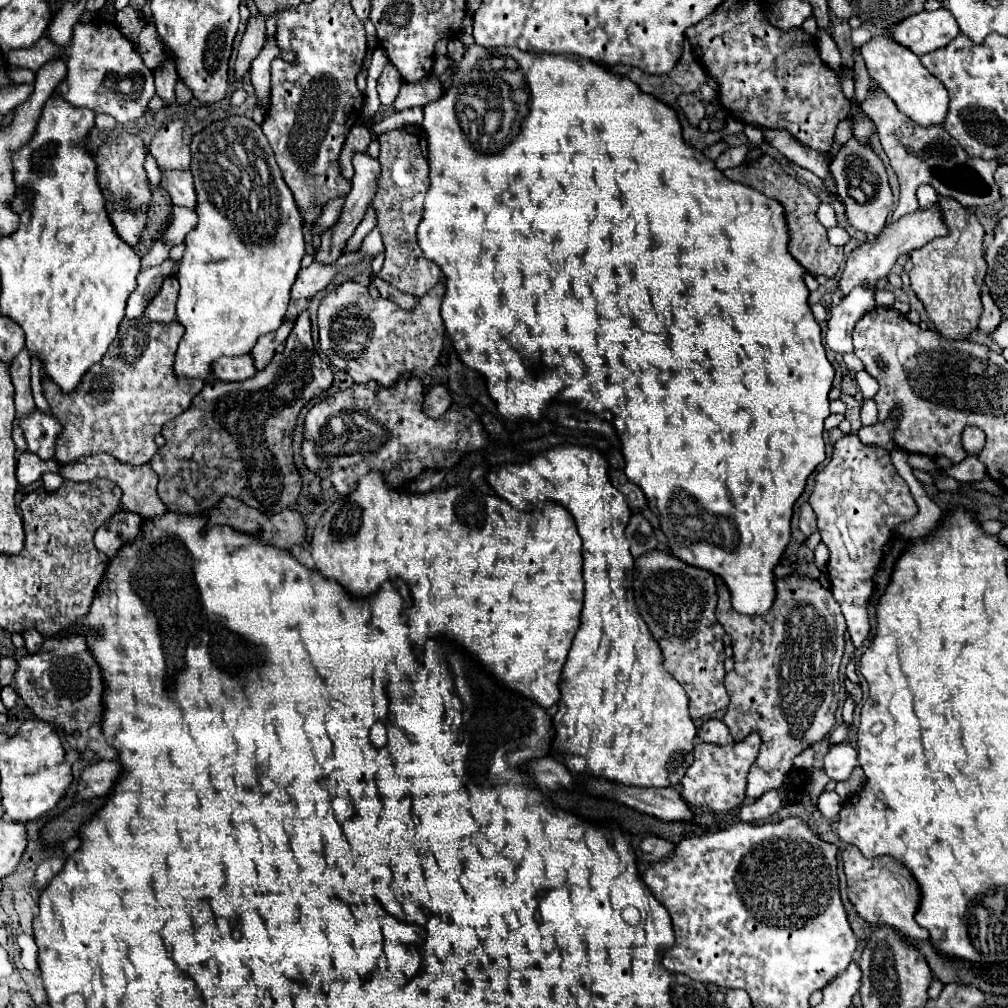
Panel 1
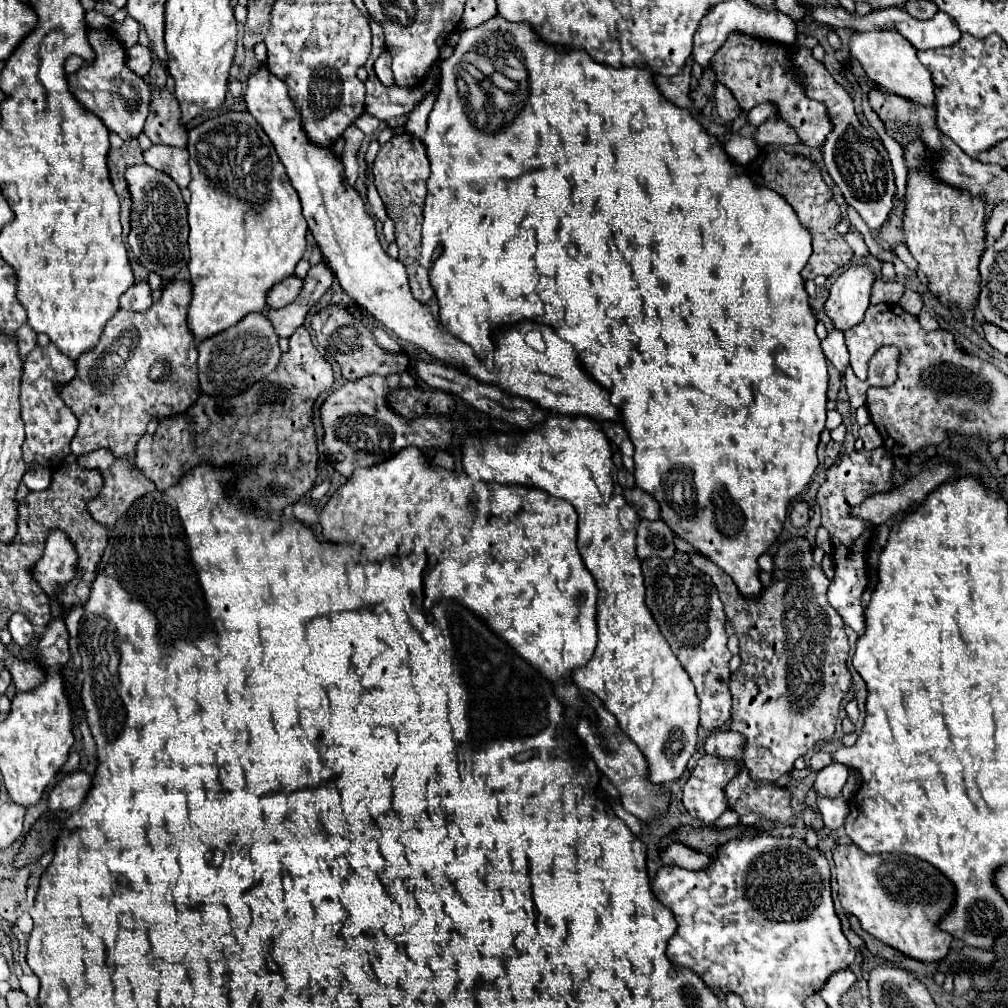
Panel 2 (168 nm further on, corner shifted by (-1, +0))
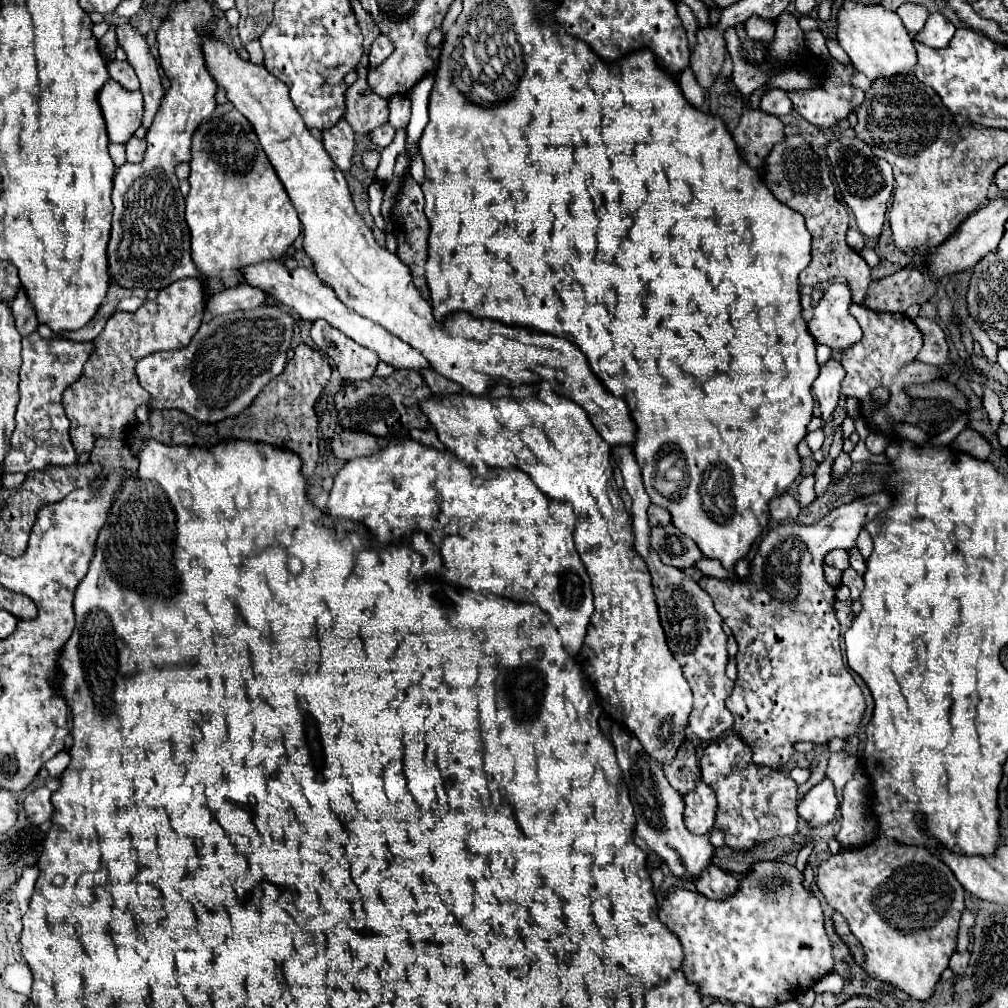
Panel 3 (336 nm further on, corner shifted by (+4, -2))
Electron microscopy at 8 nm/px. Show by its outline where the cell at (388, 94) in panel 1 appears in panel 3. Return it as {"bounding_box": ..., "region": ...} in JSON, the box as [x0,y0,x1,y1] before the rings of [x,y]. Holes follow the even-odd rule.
{"bounding_box":[370,34,394,66],"region":[[[380,34],[380,36],[374,40],[372,48],[370,48],[370,64],[372,64],[372,66],[382,64],[392,52],[394,52],[394,46],[392,46],[390,38],[384,36],[384,34]]]}

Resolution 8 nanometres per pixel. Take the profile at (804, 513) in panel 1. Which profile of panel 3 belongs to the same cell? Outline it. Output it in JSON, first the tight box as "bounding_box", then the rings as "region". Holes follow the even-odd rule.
{"bounding_box":[770,492,800,522],"region":[[[784,492],[780,496],[776,496],[772,502],[770,502],[770,516],[776,520],[776,522],[786,522],[786,520],[792,520],[800,514],[800,506],[798,502],[792,498],[792,494]]]}

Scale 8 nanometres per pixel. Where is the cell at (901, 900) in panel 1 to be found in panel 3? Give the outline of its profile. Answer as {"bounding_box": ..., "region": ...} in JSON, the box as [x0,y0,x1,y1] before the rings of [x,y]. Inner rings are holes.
{"bounding_box":[816,836,964,1002],"region":[[[880,836],[880,838],[876,838],[876,840],[874,840],[870,846],[866,846],[866,848],[860,848],[860,850],[842,850],[842,852],[838,852],[838,854],[834,854],[834,856],[822,860],[820,866],[818,866],[818,872],[816,872],[816,886],[820,888],[824,900],[826,900],[836,912],[840,912],[840,914],[846,918],[846,922],[848,922],[852,934],[854,934],[854,936],[858,938],[858,942],[862,944],[862,948],[864,948],[864,964],[862,964],[864,972],[868,972],[868,976],[872,976],[872,978],[878,980],[878,982],[884,982],[884,984],[888,984],[888,986],[892,986],[892,988],[896,988],[896,990],[900,990],[900,992],[906,992],[910,998],[914,998],[914,1000],[918,1000],[918,1002],[930,1000],[930,996],[934,994],[934,988],[936,988],[936,984],[938,984],[938,980],[940,980],[940,974],[948,968],[948,960],[950,960],[952,952],[956,950],[958,922],[960,922],[960,914],[962,914],[962,910],[964,910],[964,888],[960,886],[960,882],[956,882],[956,876],[952,874],[952,870],[950,870],[936,854],[932,854],[930,850],[926,850],[926,848],[922,848],[922,846],[904,846],[902,842],[896,842],[894,838]]]}

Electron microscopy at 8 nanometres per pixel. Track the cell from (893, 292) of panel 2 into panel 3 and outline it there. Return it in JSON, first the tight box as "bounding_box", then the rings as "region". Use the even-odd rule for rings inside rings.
{"bounding_box":[764,134,870,304],"region":[[[792,134],[780,140],[770,156],[766,158],[766,174],[764,182],[772,190],[772,194],[792,210],[800,212],[806,220],[806,228],[812,234],[812,262],[800,274],[800,286],[816,286],[836,276],[844,276],[852,290],[858,290],[858,304],[864,302],[870,278],[870,266],[846,244],[848,230],[848,212],[836,200],[836,190],[830,178],[830,166],[824,158],[820,158],[810,142],[802,134]]]}

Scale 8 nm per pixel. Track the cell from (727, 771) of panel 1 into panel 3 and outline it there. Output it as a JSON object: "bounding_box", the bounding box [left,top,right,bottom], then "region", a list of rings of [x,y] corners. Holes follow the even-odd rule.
{"bounding_box":[684,782,716,834],"region":[[[698,782],[696,790],[684,796],[684,822],[692,834],[710,834],[716,818],[716,794],[704,782]]]}

